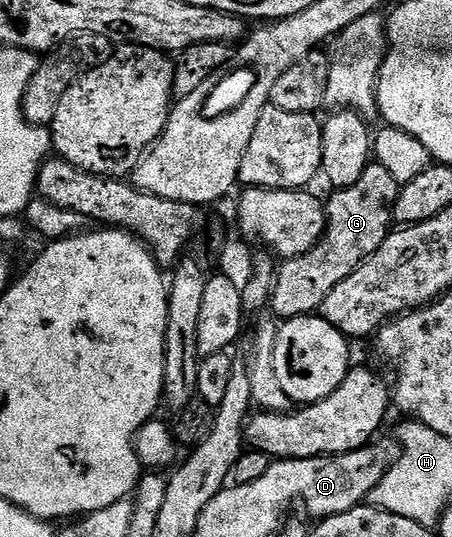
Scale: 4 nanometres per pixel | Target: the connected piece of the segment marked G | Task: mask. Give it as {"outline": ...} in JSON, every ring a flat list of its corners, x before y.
{"outline":[[372,161,354,185,333,190,333,195,327,196,328,224,318,245,279,264,270,296,270,311,277,320,287,321,319,312,334,285,342,285,358,265,380,248,388,232,393,230,394,201,398,201,401,186,381,163]]}

